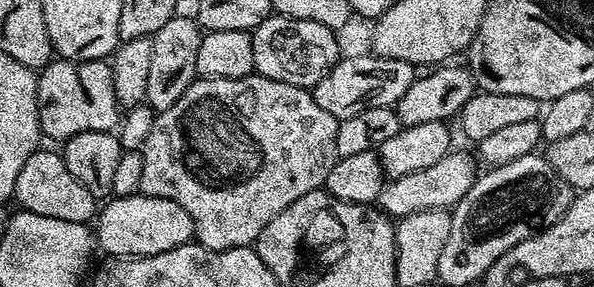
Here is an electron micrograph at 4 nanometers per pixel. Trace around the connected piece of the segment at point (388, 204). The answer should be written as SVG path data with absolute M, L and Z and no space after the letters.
M451 151L434 163L431 167L423 167L423 171L411 171L411 175L403 175L390 180L383 187L381 194L377 196L376 204L382 214L390 219L400 219L411 215L415 211L427 211L428 209L448 209L453 206L471 191L474 181L479 176L478 162L469 153L457 153Z

